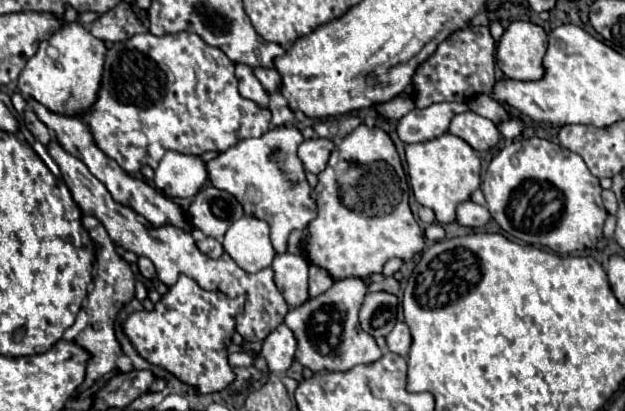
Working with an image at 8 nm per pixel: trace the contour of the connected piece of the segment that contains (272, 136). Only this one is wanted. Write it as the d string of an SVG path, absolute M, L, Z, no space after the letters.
M277 127L257 139L245 139L207 163L209 179L215 187L231 193L243 205L245 213L263 219L271 227L271 243L277 253L287 253L287 237L293 229L305 227L315 217L315 201L305 179L303 163L297 157L297 145L303 135L295 127Z

